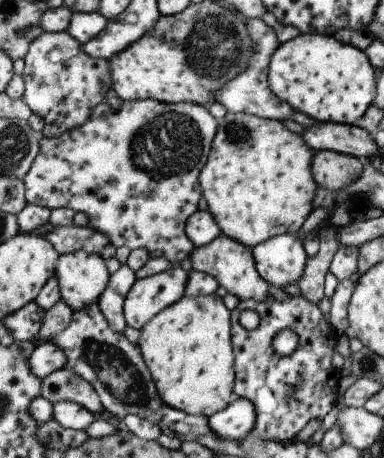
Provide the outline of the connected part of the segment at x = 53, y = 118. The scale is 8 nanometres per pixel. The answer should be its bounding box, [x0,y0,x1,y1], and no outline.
[20,31,112,138]

